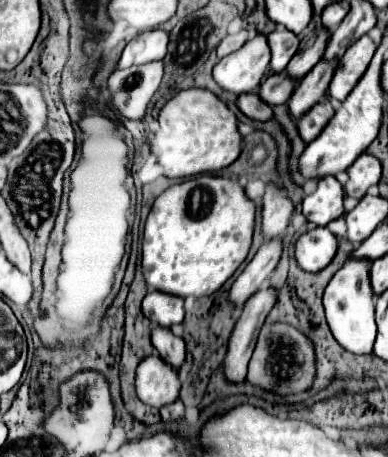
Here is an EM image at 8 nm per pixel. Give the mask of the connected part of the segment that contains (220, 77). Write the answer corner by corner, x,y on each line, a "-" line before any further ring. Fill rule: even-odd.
256,34
240,50
224,56
214,66
214,80
232,94
256,92
270,64
266,34

